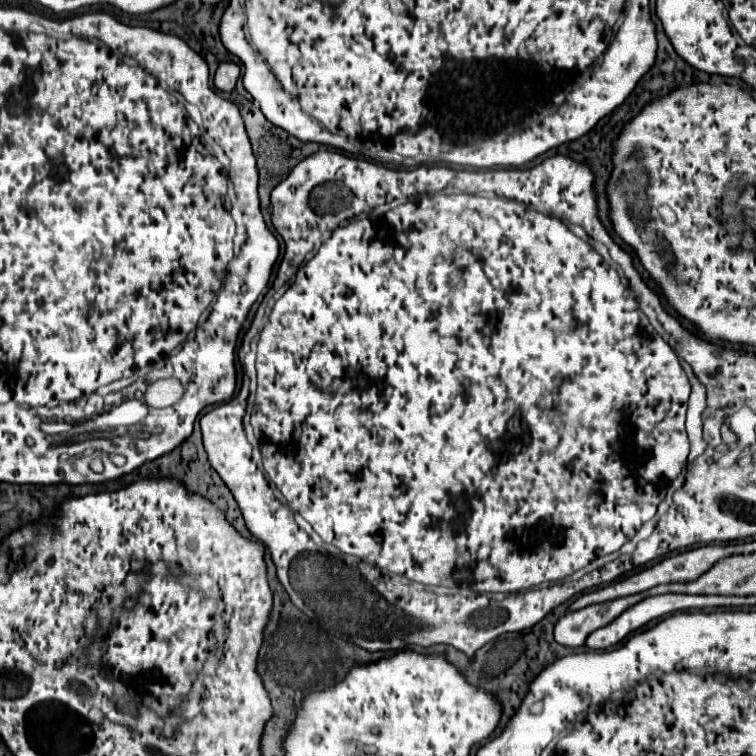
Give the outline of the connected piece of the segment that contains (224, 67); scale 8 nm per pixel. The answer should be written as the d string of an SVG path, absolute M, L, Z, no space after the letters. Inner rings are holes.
M221 62L217 72L215 72L213 84L217 90L231 92L235 88L237 80L239 80L239 66L235 62Z

